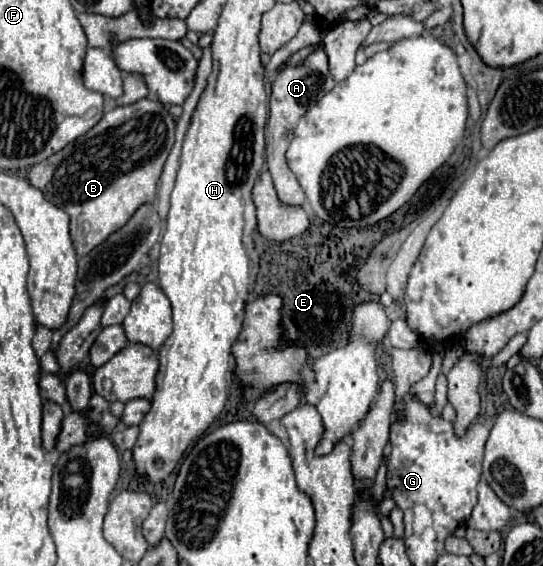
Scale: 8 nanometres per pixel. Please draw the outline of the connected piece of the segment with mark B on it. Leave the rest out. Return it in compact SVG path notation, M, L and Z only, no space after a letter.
M139 100L129 106L119 106L109 112L95 124L87 134L47 158L45 170L39 174L39 166L33 166L27 172L29 184L41 188L45 198L51 204L57 204L71 218L71 240L77 250L77 256L87 256L97 244L103 244L117 228L123 228L129 222L129 216L141 208L141 204L153 204L157 194L157 180L163 172L165 160L175 142L175 120L169 116L169 110L159 100Z

